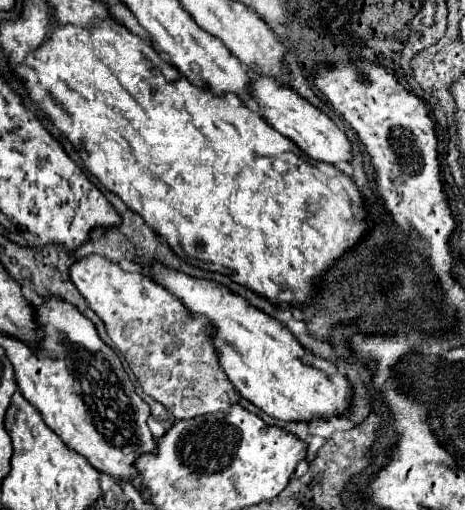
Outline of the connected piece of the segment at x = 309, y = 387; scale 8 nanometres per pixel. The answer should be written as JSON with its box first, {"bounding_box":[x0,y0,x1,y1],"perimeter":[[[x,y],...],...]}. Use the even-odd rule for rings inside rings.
{"bounding_box":[151,263,353,423],"perimeter":[[[153,263],[151,273],[167,291],[177,295],[189,311],[213,321],[217,327],[213,345],[219,353],[219,363],[243,399],[281,421],[307,423],[311,419],[343,417],[349,413],[353,389],[347,375],[331,361],[307,351],[285,325],[213,281],[171,271],[161,263]]]}

